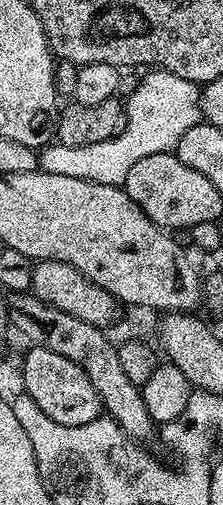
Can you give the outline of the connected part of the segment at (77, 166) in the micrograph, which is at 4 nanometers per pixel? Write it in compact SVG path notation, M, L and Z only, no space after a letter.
M148 70L144 74L140 85L126 96L124 128L117 136L106 142L94 142L94 146L49 143L39 149L39 171L62 174L66 178L82 178L95 184L124 186L128 183L130 169L137 162L142 162L142 158L150 158L150 154L172 152L178 138L182 138L182 134L190 130L190 126L201 123L201 85L163 70Z

